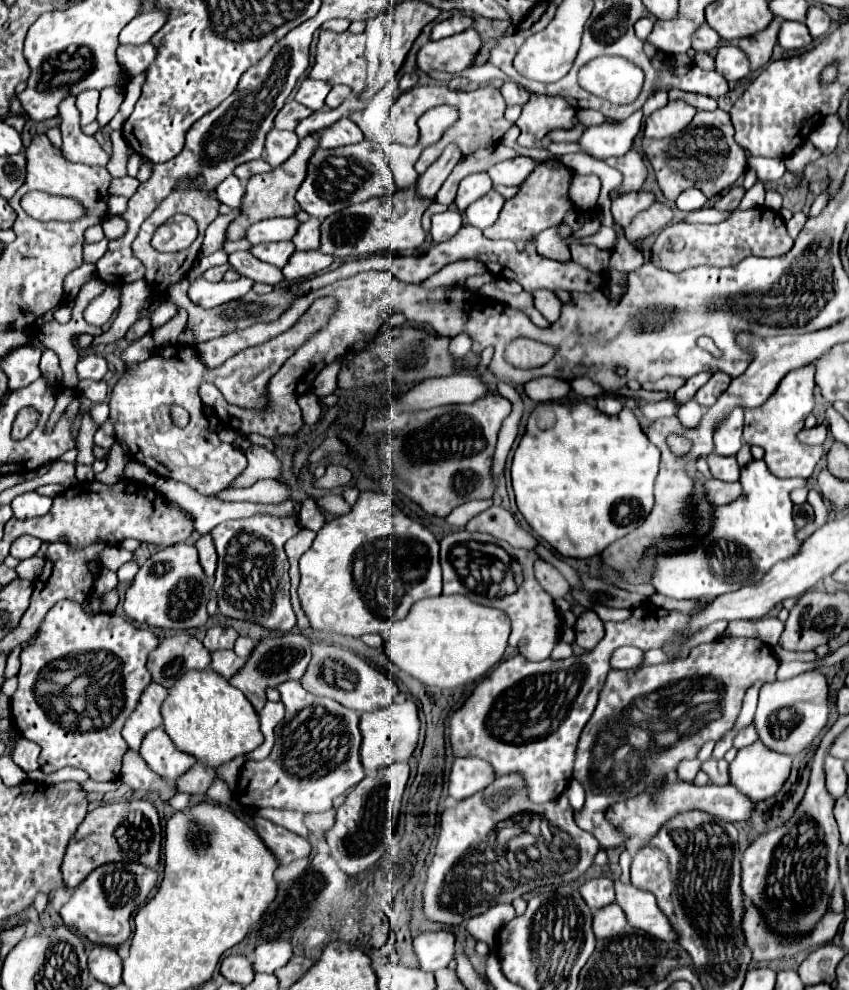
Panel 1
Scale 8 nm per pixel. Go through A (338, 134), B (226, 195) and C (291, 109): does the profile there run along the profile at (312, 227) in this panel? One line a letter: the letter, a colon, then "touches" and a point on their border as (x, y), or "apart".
A: apart
B: apart
C: apart

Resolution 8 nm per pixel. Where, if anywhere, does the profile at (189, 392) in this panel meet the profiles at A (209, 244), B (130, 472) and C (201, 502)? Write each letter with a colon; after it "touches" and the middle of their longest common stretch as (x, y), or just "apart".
A: apart
B: touches (145, 465)
C: touches (186, 484)

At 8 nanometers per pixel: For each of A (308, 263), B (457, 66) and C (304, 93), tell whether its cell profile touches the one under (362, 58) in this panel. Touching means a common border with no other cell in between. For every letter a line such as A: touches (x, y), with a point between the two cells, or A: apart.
A: apart
B: apart
C: touches (318, 80)

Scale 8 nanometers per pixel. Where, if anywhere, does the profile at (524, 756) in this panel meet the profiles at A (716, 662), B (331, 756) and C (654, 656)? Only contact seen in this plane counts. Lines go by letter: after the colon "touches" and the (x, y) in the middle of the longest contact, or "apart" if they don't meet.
A: touches (588, 722)
B: apart
C: touches (653, 648)

